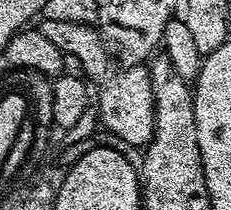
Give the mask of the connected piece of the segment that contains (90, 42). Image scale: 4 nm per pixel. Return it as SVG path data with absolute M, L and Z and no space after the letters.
M43 18L38 23L37 29L51 43L57 44L57 48L61 48L64 55L72 54L81 59L81 68L86 81L93 86L95 82L99 118L103 121L102 129L125 140L125 144L133 144L136 148L146 147L155 131L155 96L150 69L143 64L127 64L131 66L125 67L124 70L115 70L110 56L107 55L108 47L94 25L73 20Z

